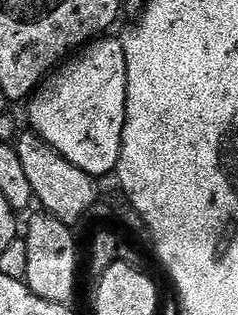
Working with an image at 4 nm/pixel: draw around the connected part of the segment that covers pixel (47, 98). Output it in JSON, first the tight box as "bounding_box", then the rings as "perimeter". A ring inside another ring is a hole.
{"bounding_box":[28,36,126,180],"perimeter":[[[101,36],[83,47],[82,52],[69,57],[51,76],[44,79],[28,106],[28,122],[31,133],[36,134],[50,148],[54,148],[70,164],[82,168],[97,180],[103,174],[112,174],[120,162],[122,132],[126,120],[126,56],[123,41],[118,37]]]}

